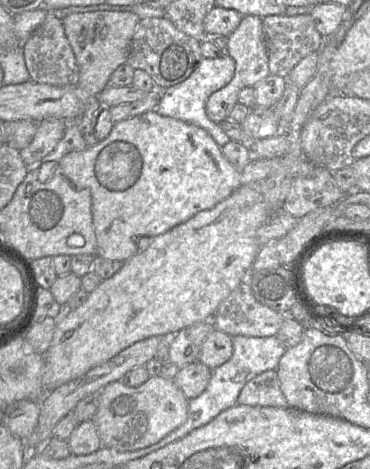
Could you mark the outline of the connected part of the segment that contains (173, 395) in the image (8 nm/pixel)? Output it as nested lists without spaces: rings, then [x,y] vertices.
[[[154,376],[138,387],[128,387],[119,380],[101,389],[100,402],[92,421],[103,446],[118,451],[134,451],[157,443],[182,425],[187,418],[188,402],[174,379]]]

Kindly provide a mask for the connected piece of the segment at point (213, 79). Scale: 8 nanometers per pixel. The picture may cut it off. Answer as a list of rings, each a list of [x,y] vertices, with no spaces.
[[[228,54],[220,58],[202,58],[186,80],[162,91],[162,98],[155,110],[163,116],[175,118],[205,129],[222,148],[231,139],[218,123],[213,122],[208,117],[206,102],[213,93],[226,86],[232,80],[235,68],[234,59]]]

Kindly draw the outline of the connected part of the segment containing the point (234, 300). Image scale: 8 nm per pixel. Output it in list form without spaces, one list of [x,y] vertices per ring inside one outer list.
[[[246,279],[220,303],[210,320],[216,330],[231,337],[268,337],[277,334],[286,316],[258,302]]]

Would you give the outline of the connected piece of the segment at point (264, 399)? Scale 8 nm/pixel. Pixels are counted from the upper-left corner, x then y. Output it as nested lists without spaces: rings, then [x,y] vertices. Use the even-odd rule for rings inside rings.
[[[267,370],[247,382],[238,396],[237,403],[250,406],[289,407],[281,391],[276,370]]]

